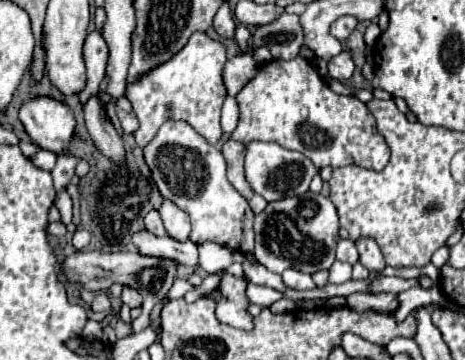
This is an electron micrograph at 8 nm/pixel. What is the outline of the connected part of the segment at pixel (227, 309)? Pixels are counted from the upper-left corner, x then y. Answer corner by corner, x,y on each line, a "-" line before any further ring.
222,273
218,291
222,297
216,301
216,319
230,327
238,329
252,329
252,315
248,313
248,297
246,297
248,281
244,277
234,277
230,273

